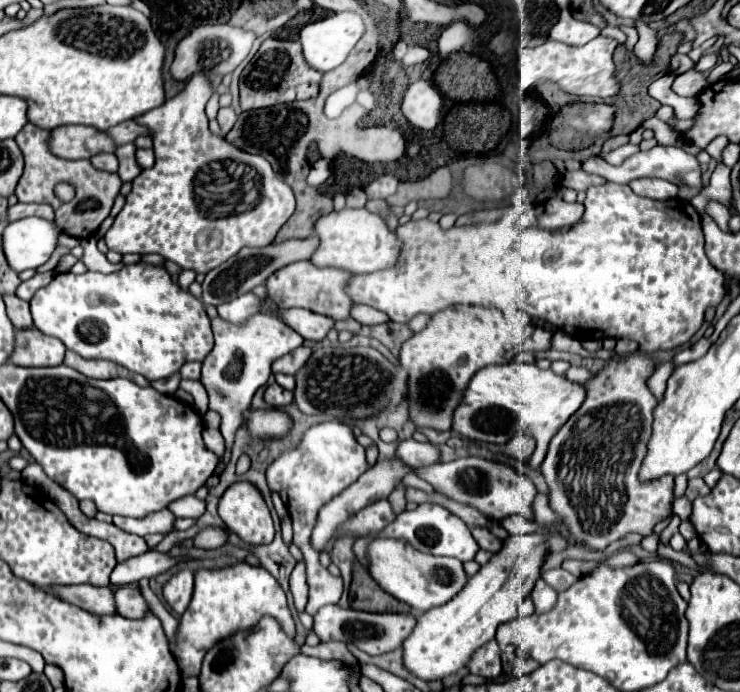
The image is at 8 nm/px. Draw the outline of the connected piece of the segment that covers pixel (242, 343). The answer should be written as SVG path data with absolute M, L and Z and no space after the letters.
M263 314L253 316L243 326L233 326L231 322L225 322L221 318L211 320L211 326L215 334L215 346L209 352L209 356L203 360L201 384L205 386L209 396L209 410L221 416L221 434L227 444L225 462L229 462L229 450L231 450L235 432L245 420L253 394L257 392L257 388L267 384L269 376L273 374L271 366L277 358L303 346L303 336L291 330L289 326L281 324L279 320L271 316L263 316Z

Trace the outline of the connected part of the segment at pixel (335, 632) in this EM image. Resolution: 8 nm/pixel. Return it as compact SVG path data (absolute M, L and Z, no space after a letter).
M323 606L315 616L313 616L313 632L319 636L321 642L327 640L347 640L353 642L359 650L367 654L383 654L395 648L401 648L401 640L409 636L413 630L413 624L417 622L415 616L401 616L401 614L369 614L369 612L359 612L351 608L341 608L341 606Z

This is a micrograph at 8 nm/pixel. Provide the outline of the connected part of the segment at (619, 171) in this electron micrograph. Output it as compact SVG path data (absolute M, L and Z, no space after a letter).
M655 146L647 152L637 152L631 158L627 158L621 166L611 166L601 158L589 158L587 162L581 164L583 170L587 172L595 172L601 174L603 178L611 180L611 182L619 182L619 184L629 184L635 178L643 178L643 176L651 176L651 178L663 178L669 180L677 186L689 186L689 188L703 188L703 172L701 166L697 162L697 158L693 154L687 154L681 148L673 148L673 146Z

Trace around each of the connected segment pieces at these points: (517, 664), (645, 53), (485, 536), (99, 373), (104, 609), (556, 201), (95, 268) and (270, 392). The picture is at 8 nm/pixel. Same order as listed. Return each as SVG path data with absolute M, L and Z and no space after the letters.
M513 658L513 674L515 676L525 676L525 674L537 670L537 668L539 668L539 664L535 660L531 660L531 658L527 658L527 660Z
M635 22L635 28L637 28L637 32L639 32L639 42L635 44L635 48L633 48L633 52L635 52L635 56L639 58L639 60L643 60L643 62L651 62L651 58L653 58L653 54L655 54L655 48L657 48L657 32L649 26L649 24L645 24L645 22Z
M471 528L471 532L473 532L473 536L475 536L475 540L477 540L477 544L483 548L483 550L489 550L489 552L497 552L497 550L501 550L501 540L495 536L495 534L491 534L489 530L485 530L485 528Z
M67 352L65 356L65 364L79 370L81 374L89 376L89 378L103 378L103 380L109 380L109 378L131 378L133 374L115 364L115 362L109 362L109 360L85 360L81 356L77 356L75 352Z
M69 586L69 588L53 588L53 592L61 598L67 600L69 604L79 606L85 612L97 614L97 616L115 616L117 606L115 606L115 592L111 588L97 588L97 586Z
M553 198L547 202L545 212L537 218L535 226L555 230L555 228L577 224L581 220L581 216L583 216L583 204L577 204L577 202L567 204L561 198Z
M89 236L89 238L83 238L81 240L81 246L85 250L83 254L83 262L87 266L87 270L91 272L101 272L101 274L111 274L111 272L119 272L125 264L119 262L119 264L111 264L103 252L97 250L97 238L95 236Z
M271 384L267 386L263 398L265 398L265 404L269 406L287 406L293 402L293 392L281 388L279 384Z

